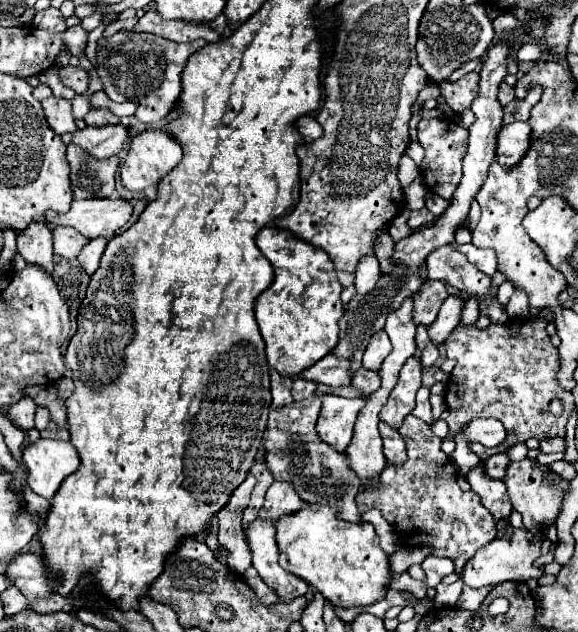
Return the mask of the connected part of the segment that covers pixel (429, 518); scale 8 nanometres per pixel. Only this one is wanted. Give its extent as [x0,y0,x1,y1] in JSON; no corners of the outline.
[356,415,496,575]

